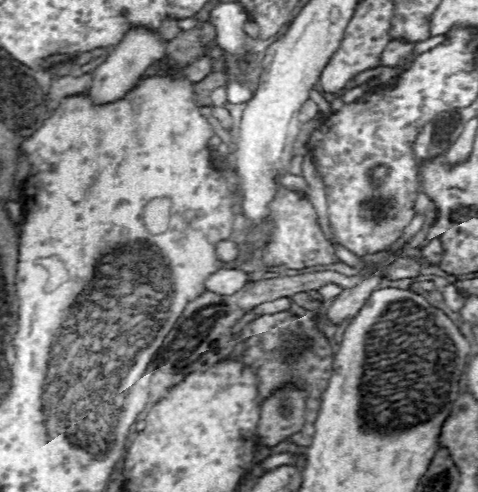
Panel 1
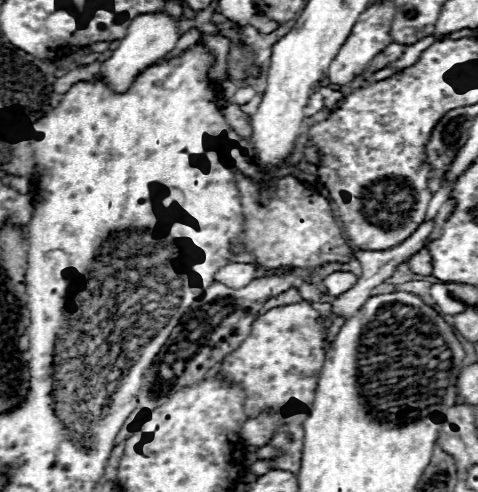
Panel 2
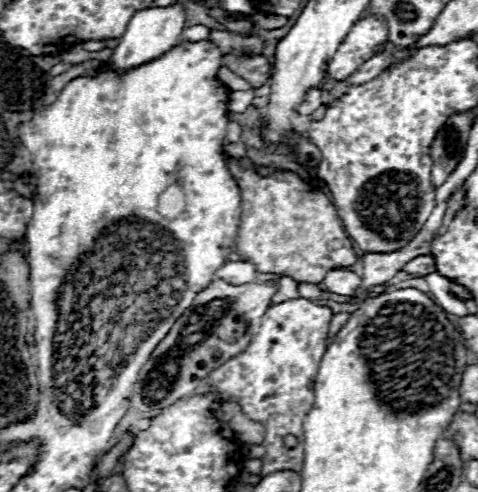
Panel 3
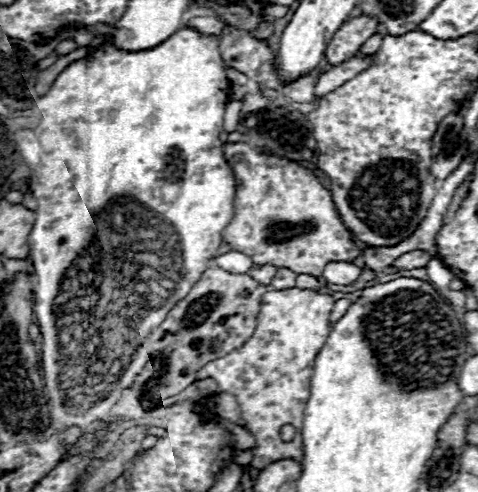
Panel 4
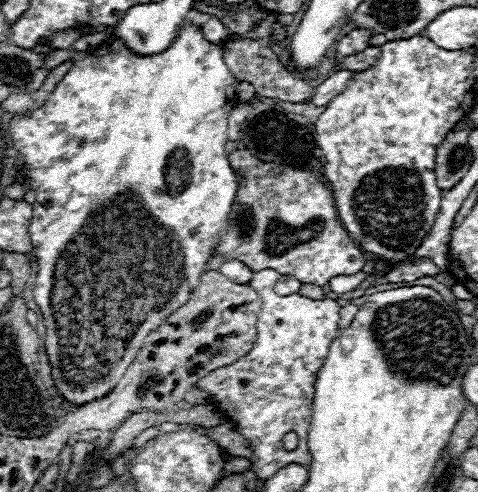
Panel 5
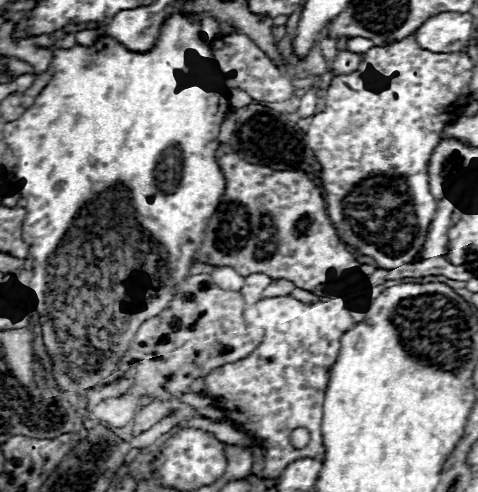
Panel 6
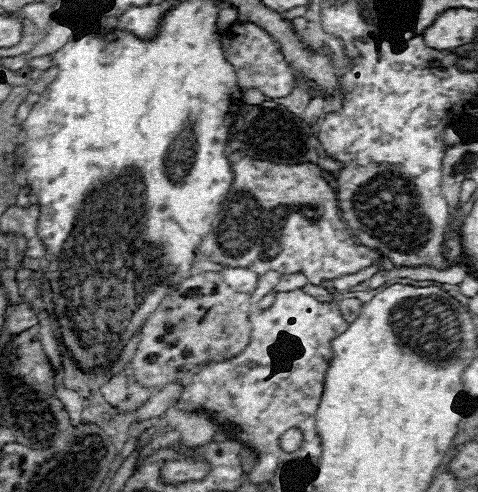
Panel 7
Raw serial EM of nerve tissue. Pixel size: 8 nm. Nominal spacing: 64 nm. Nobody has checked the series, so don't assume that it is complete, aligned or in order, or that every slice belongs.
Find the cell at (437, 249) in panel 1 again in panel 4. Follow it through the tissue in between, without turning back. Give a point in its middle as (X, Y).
(417, 259)

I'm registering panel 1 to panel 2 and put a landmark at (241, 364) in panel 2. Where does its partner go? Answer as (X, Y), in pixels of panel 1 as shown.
(250, 359)

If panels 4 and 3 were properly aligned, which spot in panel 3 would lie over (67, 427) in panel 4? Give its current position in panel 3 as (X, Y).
(64, 418)

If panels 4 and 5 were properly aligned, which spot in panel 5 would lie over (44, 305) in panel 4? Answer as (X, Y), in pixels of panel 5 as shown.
(41, 296)

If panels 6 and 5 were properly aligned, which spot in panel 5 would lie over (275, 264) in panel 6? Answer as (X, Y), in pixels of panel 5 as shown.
(285, 260)

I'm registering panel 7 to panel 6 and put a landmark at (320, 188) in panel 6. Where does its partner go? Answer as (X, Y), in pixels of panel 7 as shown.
(330, 184)

